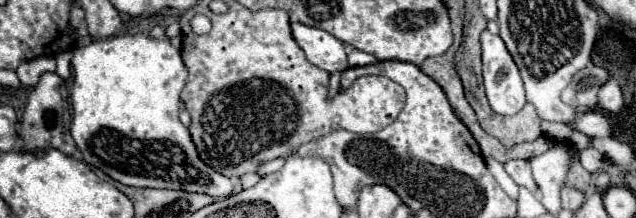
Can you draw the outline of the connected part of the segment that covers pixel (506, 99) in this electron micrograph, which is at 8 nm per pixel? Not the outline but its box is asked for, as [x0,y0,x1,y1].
[481,31,525,115]

